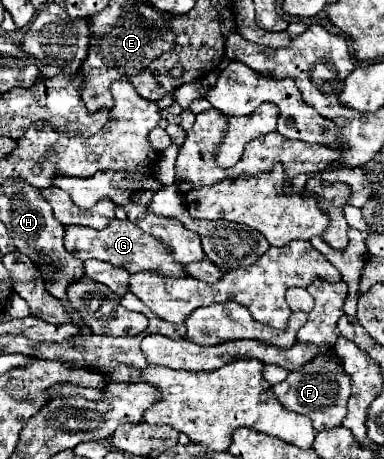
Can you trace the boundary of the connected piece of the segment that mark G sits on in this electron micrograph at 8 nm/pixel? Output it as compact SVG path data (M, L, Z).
M114 218L114 222L110 222L110 226L104 230L92 230L92 228L84 228L84 226L70 225L66 228L64 246L72 256L76 256L80 260L94 258L100 262L108 262L112 266L120 266L120 268L128 270L130 274L136 274L142 270L156 270L156 274L166 274L168 278L186 276L182 270L182 264L174 262L172 254L160 241L138 226L134 226L130 220Z

